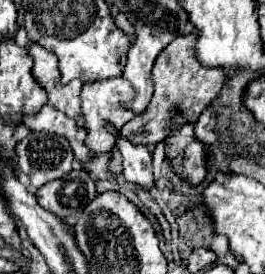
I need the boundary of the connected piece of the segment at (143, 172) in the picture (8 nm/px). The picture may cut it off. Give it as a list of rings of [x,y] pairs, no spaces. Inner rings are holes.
[[[119,134],[115,138],[117,138],[117,146],[121,150],[121,156],[123,156],[125,180],[141,186],[145,190],[151,190],[155,186],[155,178],[153,178],[153,164],[151,164],[151,154],[149,154],[147,146],[131,144],[127,138],[121,138]]]

